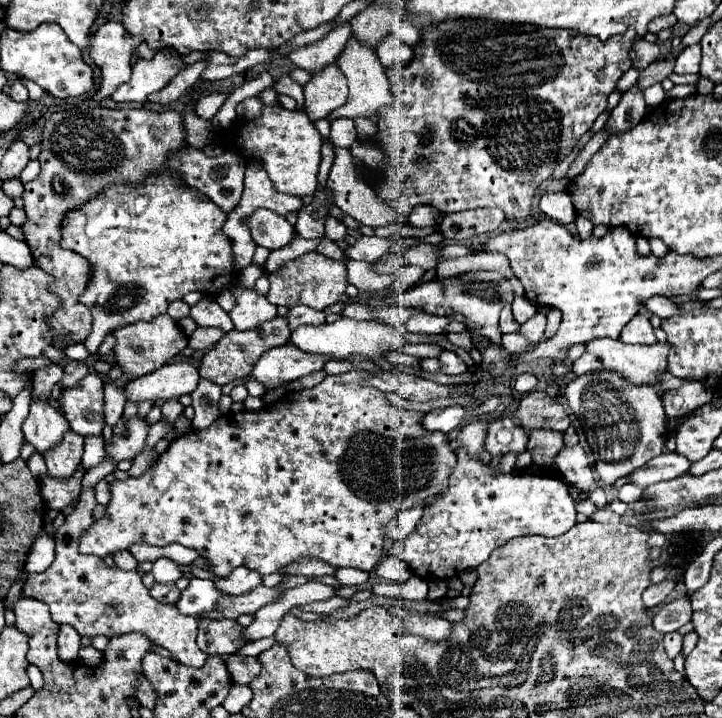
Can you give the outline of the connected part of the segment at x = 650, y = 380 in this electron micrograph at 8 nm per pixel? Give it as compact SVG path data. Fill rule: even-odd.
M594 339L586 345L586 351L580 359L574 361L574 375L586 375L592 371L614 371L628 379L634 385L648 385L660 391L658 377L666 373L666 357L668 357L670 345L668 343L656 343L656 345L626 345L620 339Z

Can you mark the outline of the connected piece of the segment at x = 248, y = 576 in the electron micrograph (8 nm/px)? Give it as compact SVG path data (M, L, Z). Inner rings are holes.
M238 567L228 577L216 581L216 585L222 585L222 589L226 589L226 593L230 595L244 595L254 587L262 585L262 575L256 569Z

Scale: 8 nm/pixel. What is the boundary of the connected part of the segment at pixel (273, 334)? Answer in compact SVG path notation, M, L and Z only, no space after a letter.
M276 317L274 321L268 321L256 329L250 329L250 331L228 331L224 333L224 337L212 347L206 351L202 363L200 363L200 377L204 379L210 379L218 385L226 385L234 379L242 379L242 377L248 377L254 363L258 361L258 357L264 353L264 351L270 351L278 345L286 345L290 341L290 327L288 327L288 321L286 317Z

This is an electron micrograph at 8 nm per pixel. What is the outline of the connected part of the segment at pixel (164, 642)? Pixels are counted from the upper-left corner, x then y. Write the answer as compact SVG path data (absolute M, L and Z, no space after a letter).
M82 491L78 497L78 505L66 517L64 525L56 531L56 559L42 573L30 573L24 587L22 597L40 599L50 607L52 619L56 623L72 625L80 635L96 637L116 637L122 633L138 631L146 635L152 643L168 649L180 663L184 665L204 665L206 653L202 653L196 645L196 619L186 619L178 613L176 605L158 603L150 591L144 587L142 577L138 573L126 573L118 567L108 567L104 559L96 555L84 555L78 551L80 537L94 525L92 509L96 507L94 491Z

